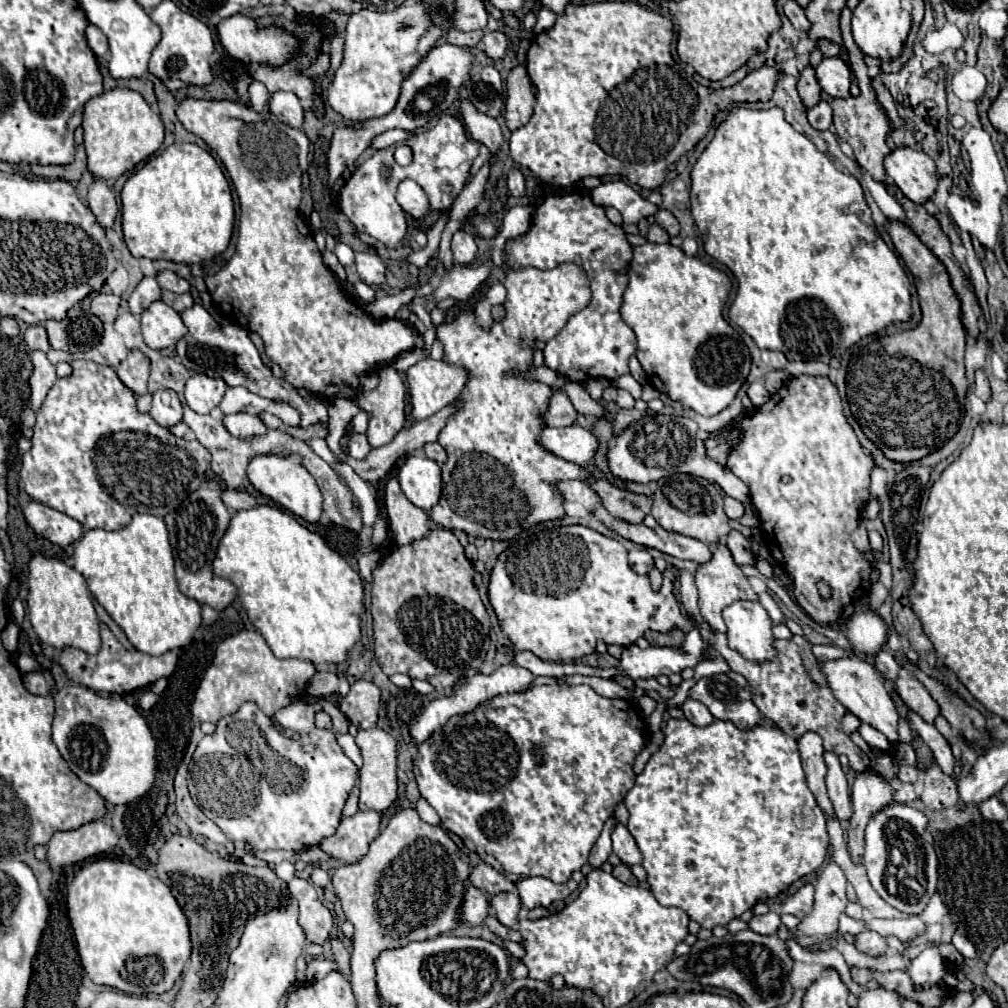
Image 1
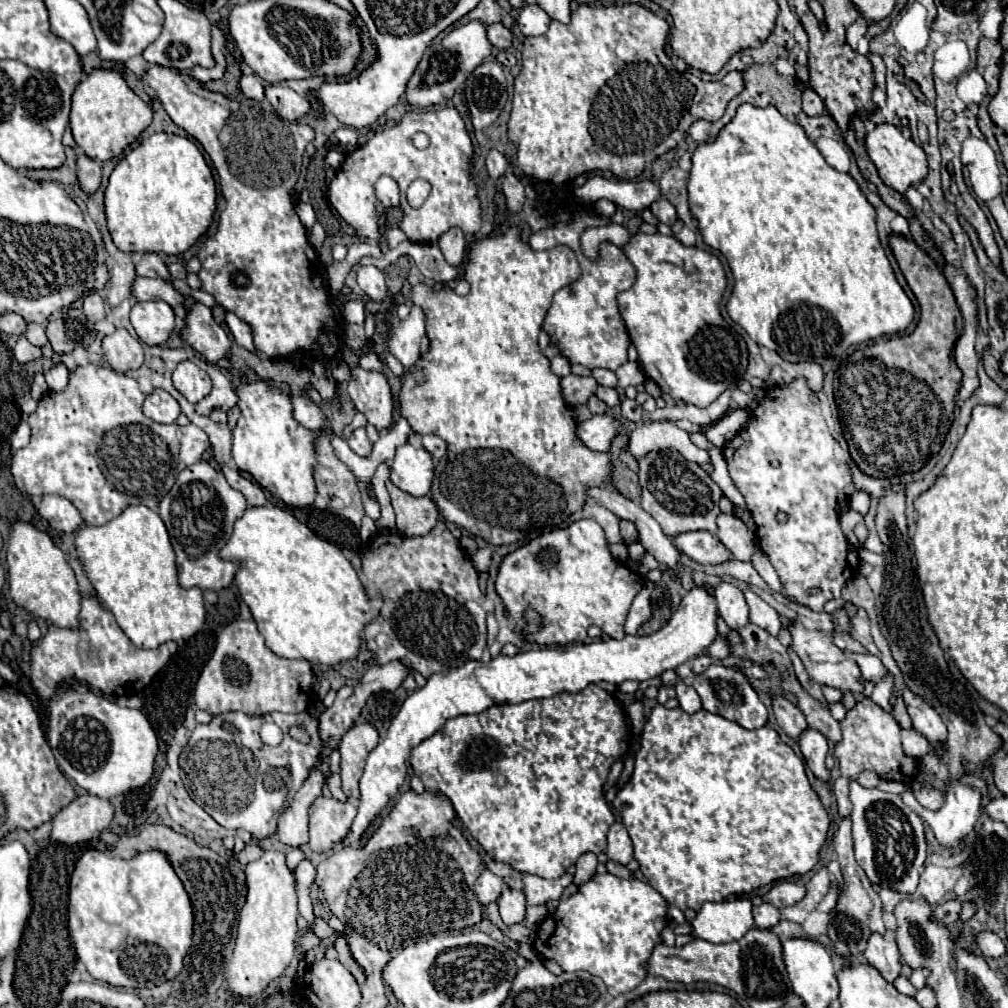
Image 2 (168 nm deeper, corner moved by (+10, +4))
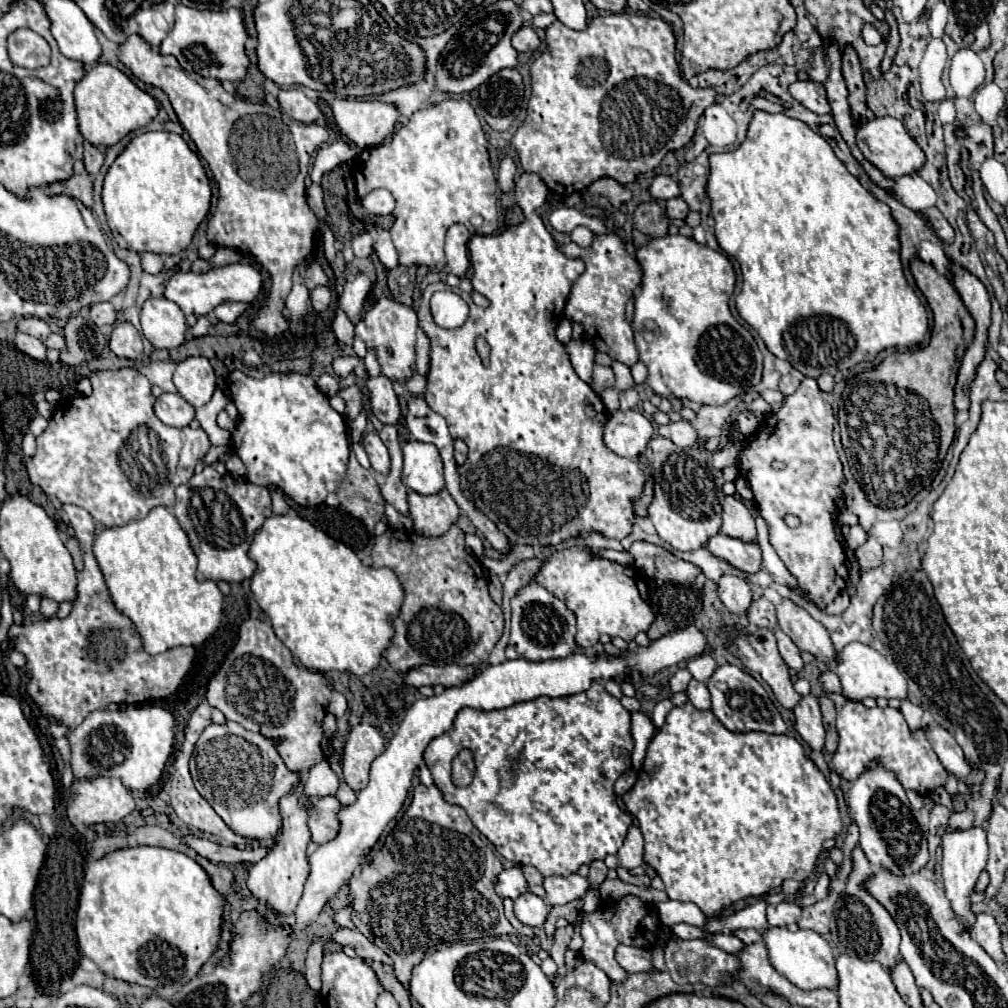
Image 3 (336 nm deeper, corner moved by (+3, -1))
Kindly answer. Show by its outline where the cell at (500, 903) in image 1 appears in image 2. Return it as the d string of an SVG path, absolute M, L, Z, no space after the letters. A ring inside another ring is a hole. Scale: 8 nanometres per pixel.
M505 888L501 898L497 900L499 904L499 912L501 912L501 918L505 924L519 924L525 920L525 910L527 910L527 900L525 900L525 894L519 892L519 890L511 890L511 888Z

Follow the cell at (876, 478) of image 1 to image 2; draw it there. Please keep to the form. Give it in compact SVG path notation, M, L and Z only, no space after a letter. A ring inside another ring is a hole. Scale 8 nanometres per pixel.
M855 492L853 496L851 496L851 508L855 510L855 512L859 512L861 516L865 516L867 514L867 510L869 510L869 496L865 494L865 492Z

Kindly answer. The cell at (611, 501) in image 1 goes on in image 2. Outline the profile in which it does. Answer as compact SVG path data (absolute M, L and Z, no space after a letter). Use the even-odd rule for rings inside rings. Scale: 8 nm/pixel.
M621 520L621 536L625 542L633 542L633 540L639 540L639 534L637 534L637 528L633 522L627 522L627 520Z

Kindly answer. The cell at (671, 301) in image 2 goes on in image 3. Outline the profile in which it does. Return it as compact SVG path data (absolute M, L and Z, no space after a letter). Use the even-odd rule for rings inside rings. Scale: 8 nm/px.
M664 235L640 247L636 259L642 265L644 279L640 293L634 297L636 309L632 329L640 359L648 367L648 385L658 395L674 395L678 399L690 399L714 407L724 405L748 387L758 385L762 377L762 353L750 331L744 329L728 309L728 297L736 283L736 273L728 257L706 245L698 245L694 239Z

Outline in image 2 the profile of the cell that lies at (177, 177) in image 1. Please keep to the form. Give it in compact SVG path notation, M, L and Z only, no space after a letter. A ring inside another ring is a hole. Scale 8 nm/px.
M151 134L113 168L103 206L107 230L123 252L183 254L211 224L217 188L199 148L177 134Z

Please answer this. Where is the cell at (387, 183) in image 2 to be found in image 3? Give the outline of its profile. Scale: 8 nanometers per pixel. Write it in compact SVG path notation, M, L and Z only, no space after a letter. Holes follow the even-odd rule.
M374 189L362 199L362 207L372 215L390 215L396 207L396 201L390 191L386 189Z

